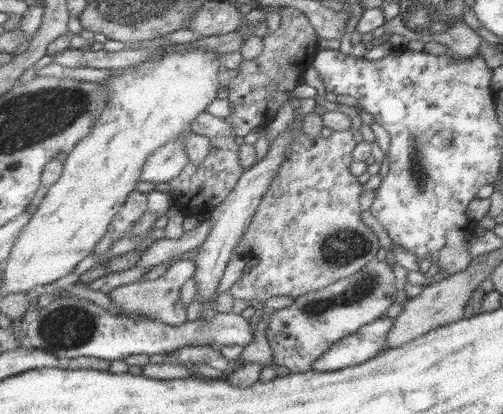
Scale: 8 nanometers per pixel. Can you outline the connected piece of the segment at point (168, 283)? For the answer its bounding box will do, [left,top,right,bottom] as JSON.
[110,256,196,326]

